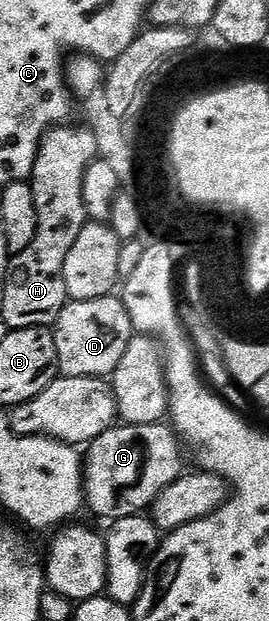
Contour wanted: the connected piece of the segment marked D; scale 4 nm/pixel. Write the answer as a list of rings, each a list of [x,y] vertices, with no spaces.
[[[111,294],[94,301],[71,300],[56,318],[54,334],[60,375],[102,379],[112,376],[114,369],[118,369],[118,361],[122,361],[126,345],[130,345],[134,328],[123,298]]]

